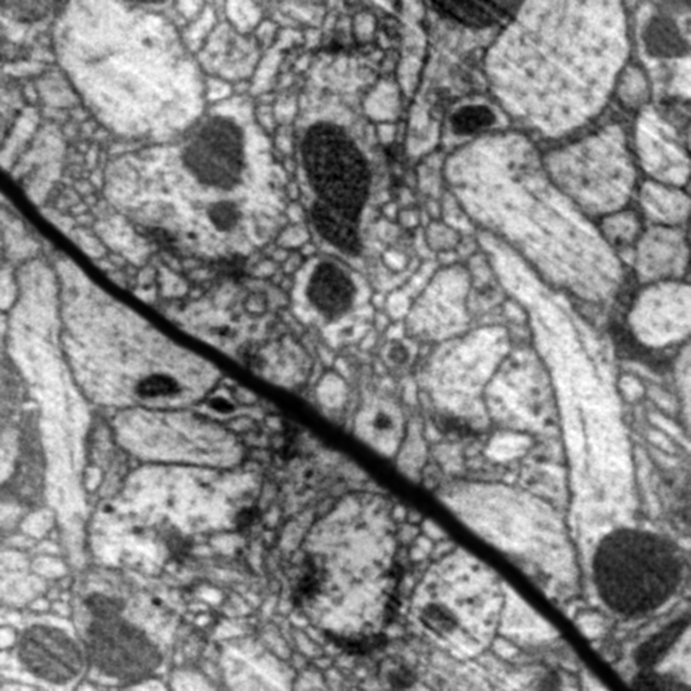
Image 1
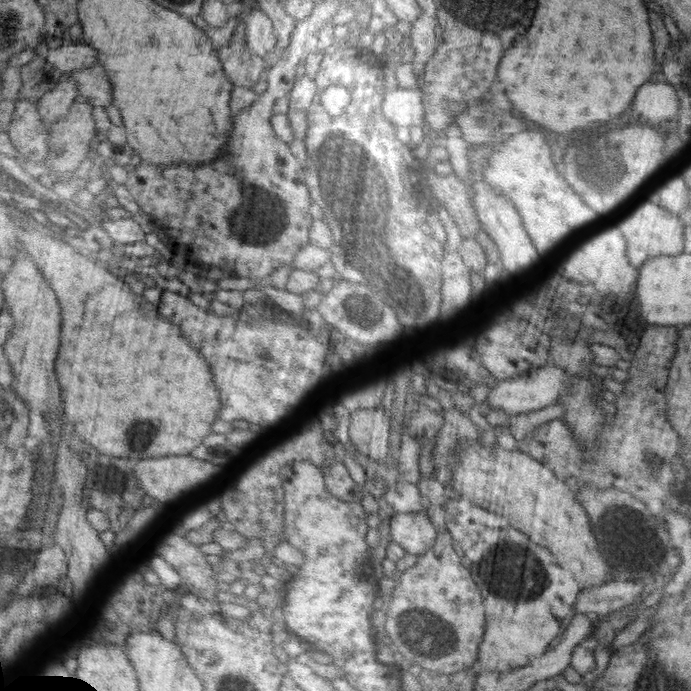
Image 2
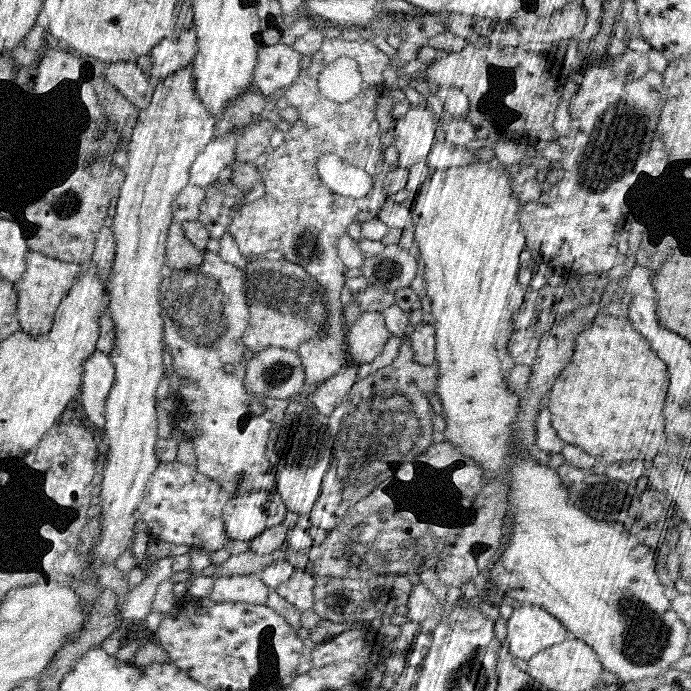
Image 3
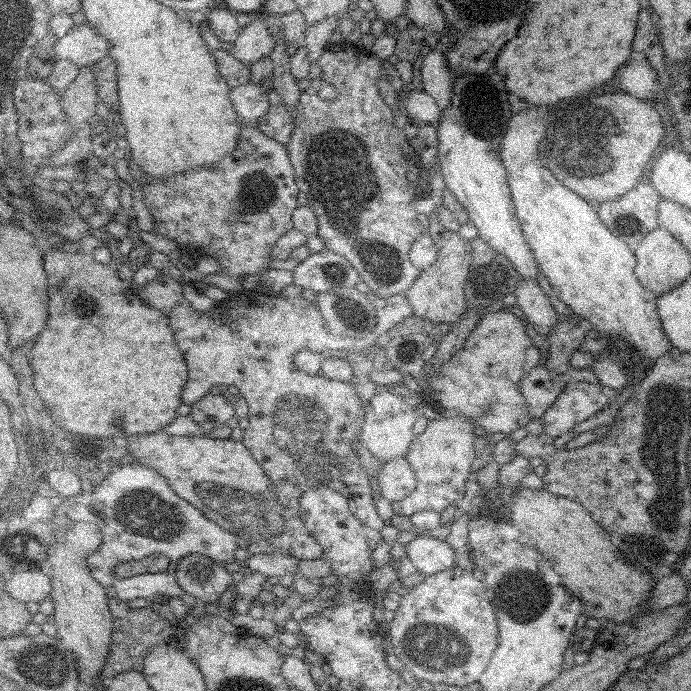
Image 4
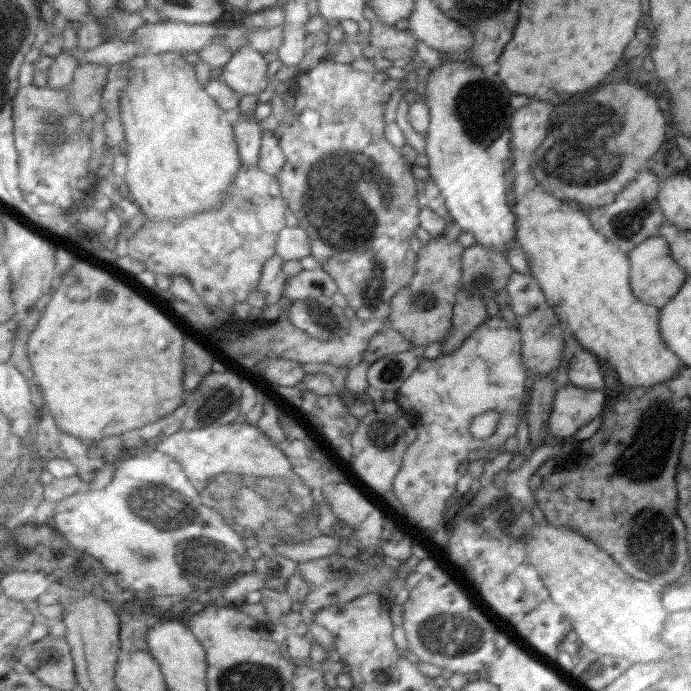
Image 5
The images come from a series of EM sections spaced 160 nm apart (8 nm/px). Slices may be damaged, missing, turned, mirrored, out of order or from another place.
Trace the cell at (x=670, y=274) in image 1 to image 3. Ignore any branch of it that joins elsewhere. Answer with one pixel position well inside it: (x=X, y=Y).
(x=43, y=282)

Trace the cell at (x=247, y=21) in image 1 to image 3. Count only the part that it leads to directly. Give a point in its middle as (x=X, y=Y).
(x=413, y=138)

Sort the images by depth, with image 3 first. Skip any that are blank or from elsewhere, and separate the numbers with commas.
3, 5, 4, 2, 1

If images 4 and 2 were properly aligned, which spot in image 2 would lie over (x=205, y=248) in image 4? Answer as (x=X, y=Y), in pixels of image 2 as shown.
(x=217, y=264)

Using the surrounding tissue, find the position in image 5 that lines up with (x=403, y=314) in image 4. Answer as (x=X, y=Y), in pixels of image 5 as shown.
(x=390, y=330)

